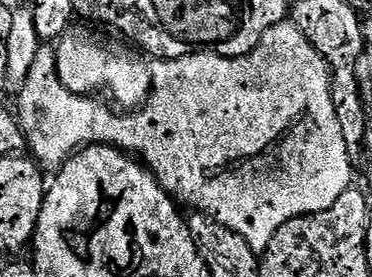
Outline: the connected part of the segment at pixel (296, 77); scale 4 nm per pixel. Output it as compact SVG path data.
M289 20L282 22L280 26L272 26L263 36L261 43L246 58L221 58L218 54L204 53L188 54L185 58L158 61L153 70L153 91L149 94L144 106L136 112L126 113L129 114L126 118L120 118L119 115L112 114L107 107L92 102L94 100L92 97L71 93L61 82L61 77L57 75L57 52L49 44L42 45L38 49L35 64L31 64L31 72L20 90L21 114L19 113L19 121L21 129L28 132L27 138L31 143L31 150L33 146L32 157L46 171L60 171L82 148L115 146L119 150L124 150L126 155L136 156L140 159L148 170L157 177L159 185L168 192L169 197L174 202L182 207L190 206L190 211L212 218L220 226L226 226L231 232L243 236L243 240L247 240L247 244L258 256L264 255L265 249L271 244L271 240L290 222L296 222L310 216L324 215L325 211L330 210L339 200L339 196L343 196L343 192L350 189L352 183L349 181L353 178L354 163L349 157L347 144L343 140L343 128L339 128L339 116L333 103L331 71L321 58L321 53L302 36L296 25Z

